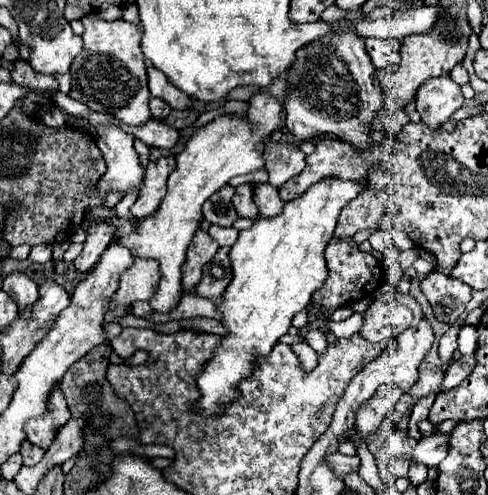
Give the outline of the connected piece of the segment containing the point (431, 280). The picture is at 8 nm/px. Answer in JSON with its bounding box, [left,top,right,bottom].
[421,272,471,324]

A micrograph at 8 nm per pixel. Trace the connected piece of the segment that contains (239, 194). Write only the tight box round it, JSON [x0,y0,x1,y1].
[233,184,259,220]

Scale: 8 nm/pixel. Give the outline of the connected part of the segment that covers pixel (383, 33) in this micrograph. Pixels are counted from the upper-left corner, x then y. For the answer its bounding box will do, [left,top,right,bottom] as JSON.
[353,6,439,38]

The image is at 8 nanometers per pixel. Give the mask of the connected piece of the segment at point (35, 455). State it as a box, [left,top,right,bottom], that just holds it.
[21,440,45,466]

